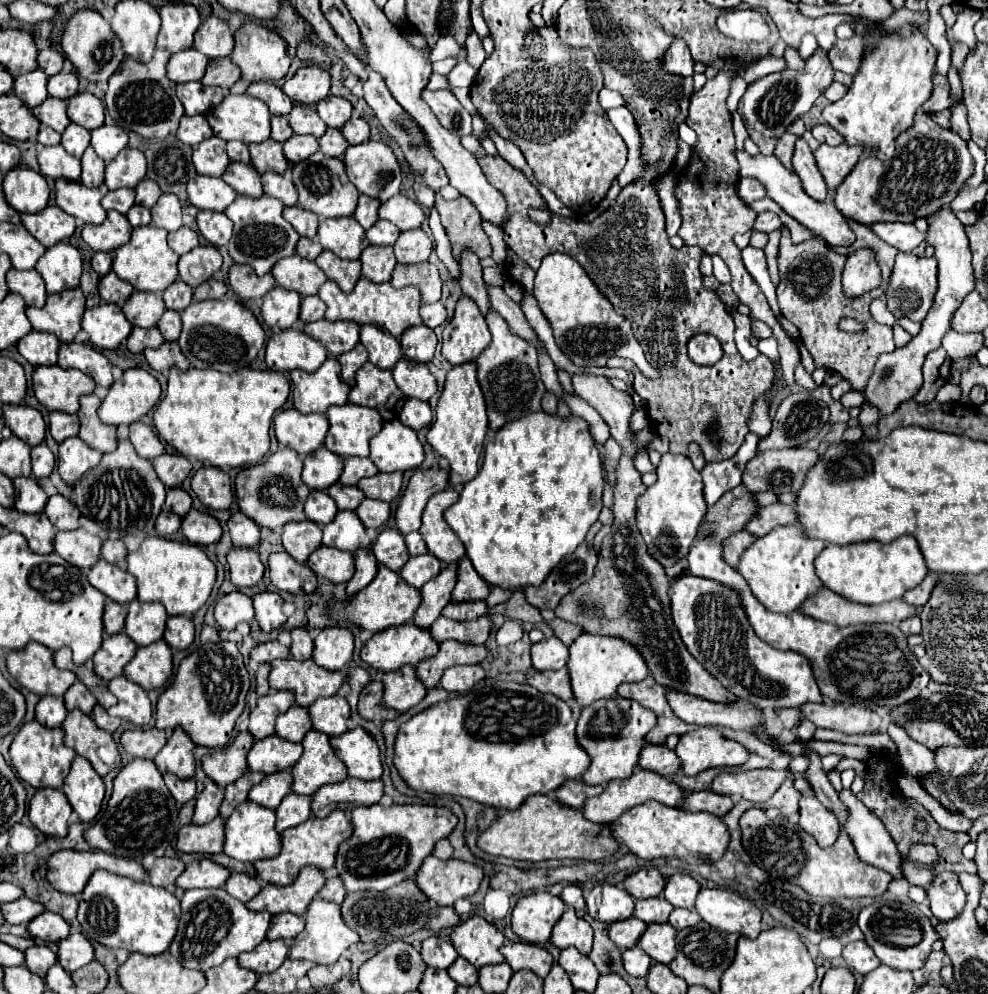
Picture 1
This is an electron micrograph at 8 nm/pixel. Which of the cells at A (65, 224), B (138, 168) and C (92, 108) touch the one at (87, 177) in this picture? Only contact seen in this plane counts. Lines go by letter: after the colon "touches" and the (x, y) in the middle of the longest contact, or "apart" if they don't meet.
A: apart
B: touches (104, 172)
C: apart

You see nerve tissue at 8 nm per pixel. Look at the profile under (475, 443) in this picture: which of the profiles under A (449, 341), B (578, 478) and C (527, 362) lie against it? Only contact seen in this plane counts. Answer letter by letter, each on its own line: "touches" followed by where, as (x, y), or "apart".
A: touches (464, 363)
B: touches (478, 467)
C: touches (482, 393)

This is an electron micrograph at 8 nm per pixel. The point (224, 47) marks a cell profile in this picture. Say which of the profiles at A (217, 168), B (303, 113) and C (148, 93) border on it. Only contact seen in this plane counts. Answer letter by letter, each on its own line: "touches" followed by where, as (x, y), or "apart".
A: apart
B: apart
C: apart

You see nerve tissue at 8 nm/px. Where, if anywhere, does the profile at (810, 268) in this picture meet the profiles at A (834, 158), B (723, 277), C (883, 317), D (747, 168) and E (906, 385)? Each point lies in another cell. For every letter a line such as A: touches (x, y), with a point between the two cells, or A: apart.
A: apart
B: apart
C: touches (874, 316)
D: touches (823, 239)
E: touches (873, 368)

